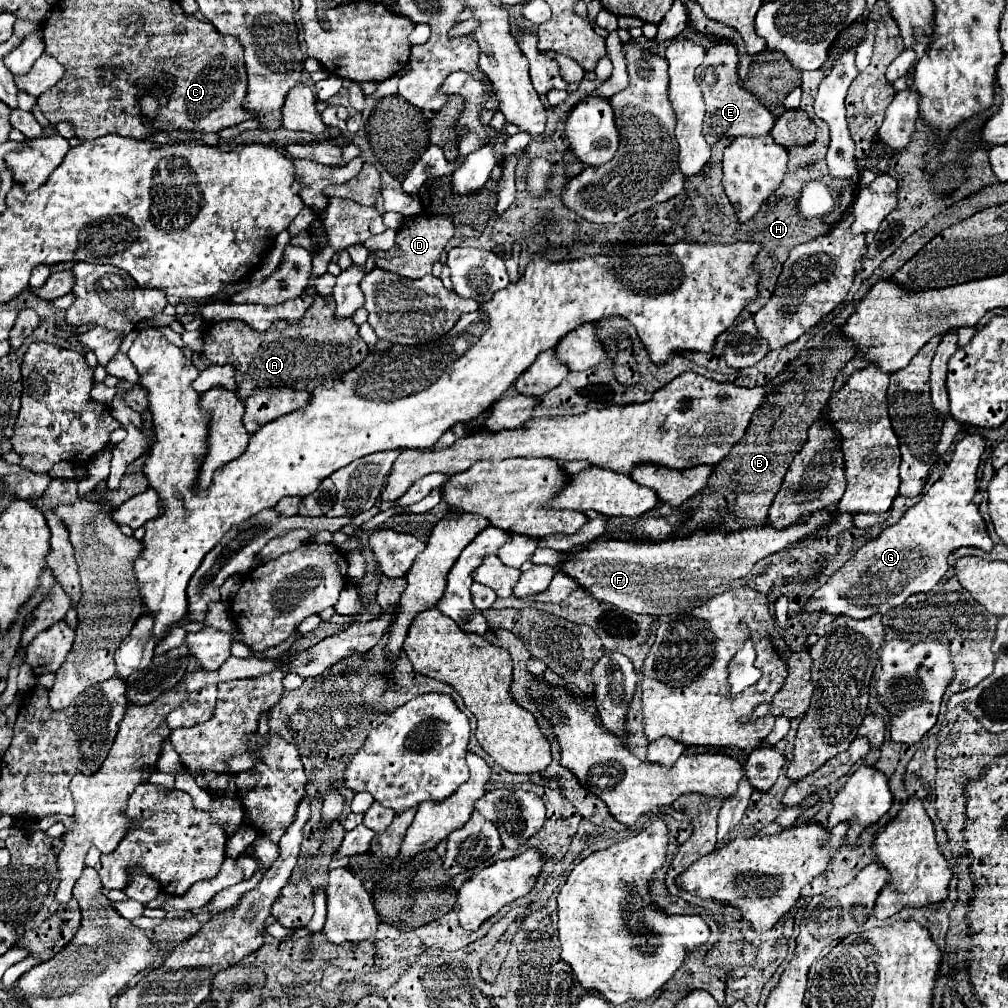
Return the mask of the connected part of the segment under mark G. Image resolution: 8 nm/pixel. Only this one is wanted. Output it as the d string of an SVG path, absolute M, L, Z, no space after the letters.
M969 434L963 440L955 444L953 458L945 466L941 478L925 490L923 498L909 510L905 516L893 524L887 526L875 540L869 540L845 566L835 572L821 588L817 588L807 602L805 610L807 612L827 612L827 614L849 614L851 618L869 618L873 614L887 614L891 608L899 606L909 598L911 594L917 592L929 592L949 570L949 554L955 552L957 548L969 546L969 548L981 548L983 552L993 550L993 540L987 534L985 520L973 502L977 494L977 468L981 462L981 456L985 452L985 438L981 434Z

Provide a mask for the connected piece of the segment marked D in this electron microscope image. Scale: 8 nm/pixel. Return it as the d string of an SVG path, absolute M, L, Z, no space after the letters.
M419 216L419 220L415 220L413 224L405 224L403 228L399 228L395 238L395 244L399 246L399 254L391 260L377 260L375 266L389 272L397 272L405 278L421 278L425 274L431 274L433 264L439 260L443 248L453 238L453 234L455 234L455 226L449 220L449 216Z

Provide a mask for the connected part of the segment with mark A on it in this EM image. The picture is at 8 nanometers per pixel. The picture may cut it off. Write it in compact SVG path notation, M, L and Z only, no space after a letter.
M317 294L299 324L275 322L267 332L257 332L239 320L215 322L203 332L203 354L211 364L235 366L237 396L241 400L245 400L245 394L251 394L251 390L269 386L297 386L307 392L317 386L333 386L345 370L351 370L369 354L353 320L333 318L333 306L333 298Z

